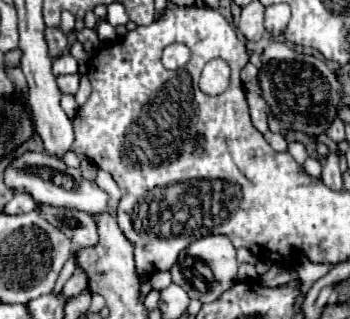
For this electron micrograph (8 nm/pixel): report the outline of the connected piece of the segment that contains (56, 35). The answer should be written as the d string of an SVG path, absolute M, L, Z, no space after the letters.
M46 28L44 38L46 38L46 44L48 44L48 54L52 58L60 56L68 48L68 40L66 40L66 36L60 28Z

